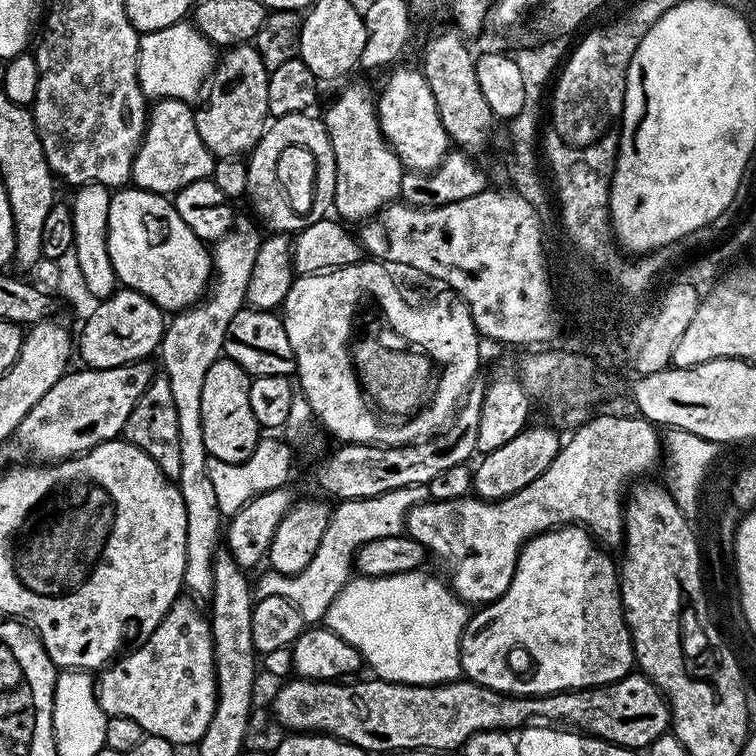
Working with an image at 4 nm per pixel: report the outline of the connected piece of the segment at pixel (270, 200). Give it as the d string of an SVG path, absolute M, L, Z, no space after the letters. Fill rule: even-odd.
M303 111L273 119L247 157L247 190L244 196L256 212L255 219L265 229L268 227L271 233L297 234L306 227L320 222L333 211L337 158L323 119L312 115L314 114ZM291 143L301 145L304 149L309 150L315 162L314 194L311 198L310 210L304 213L298 212L290 206L289 198L281 183L278 182L278 158L281 157L283 150L286 150L286 146Z

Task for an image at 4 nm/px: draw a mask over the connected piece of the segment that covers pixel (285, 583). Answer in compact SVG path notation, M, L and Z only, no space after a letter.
M419 484L406 486L402 490L390 490L374 498L339 501L335 505L336 508L331 509L326 534L322 534L322 542L318 542L318 550L314 550L314 558L310 558L306 570L293 576L264 570L264 573L254 580L255 599L271 596L286 598L296 607L298 614L302 614L305 625L319 625L328 612L330 602L334 602L336 595L347 586L353 575L356 551L366 542L374 542L374 538L401 535L405 531L410 509L423 504L427 499L428 485Z

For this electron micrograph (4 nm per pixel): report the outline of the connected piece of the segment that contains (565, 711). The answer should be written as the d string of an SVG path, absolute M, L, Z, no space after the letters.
M633 670L609 684L600 684L597 688L575 688L573 692L551 692L548 696L506 696L503 692L491 692L467 678L449 680L446 684L393 684L390 680L371 679L337 682L292 678L281 683L284 685L277 690L270 708L276 721L289 733L327 734L335 740L358 746L365 754L394 754L403 748L433 748L447 753L451 748L459 749L479 732L520 730L533 722L579 730L623 748L648 750L654 741L669 731L672 722L668 699L658 690L658 686L654 686L652 679L639 670Z

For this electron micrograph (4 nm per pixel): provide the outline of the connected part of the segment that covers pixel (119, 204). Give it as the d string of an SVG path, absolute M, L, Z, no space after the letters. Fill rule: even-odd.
M125 186L111 193L108 211L108 253L117 281L134 290L165 313L175 314L197 303L214 275L209 245L178 218L175 203L167 196Z

